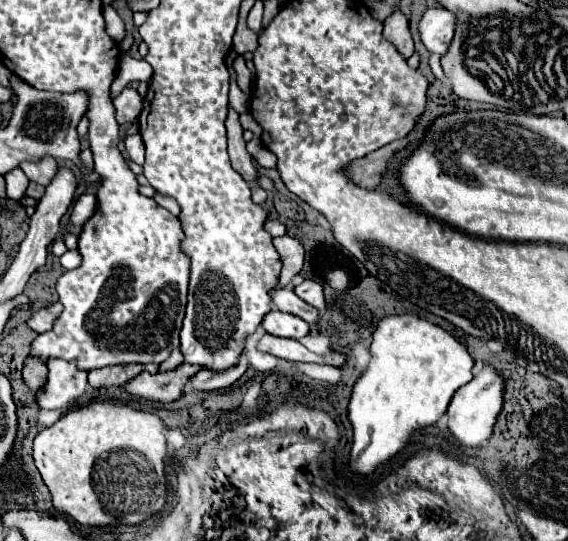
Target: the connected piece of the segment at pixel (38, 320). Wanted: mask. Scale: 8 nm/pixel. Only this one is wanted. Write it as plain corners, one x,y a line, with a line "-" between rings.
55,302
55,304
51,304
51,306
47,306
47,308
41,308
39,312
35,312
35,314
27,320
27,324
29,324
35,332
39,332
39,334
41,334
41,332
47,332
47,330
51,330
55,318
59,318
61,312
63,312
61,302

